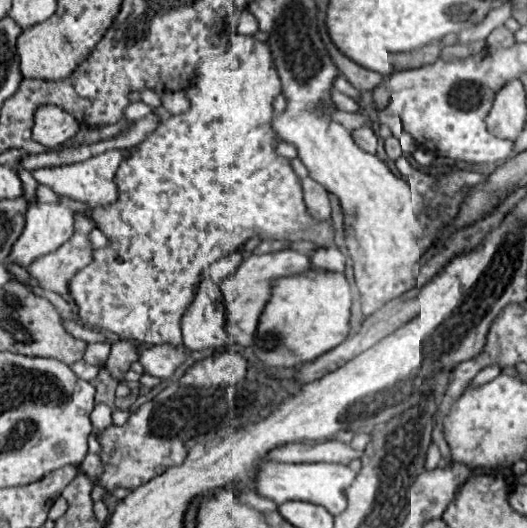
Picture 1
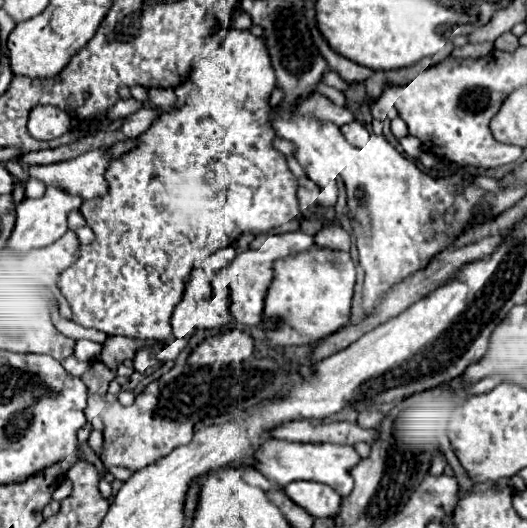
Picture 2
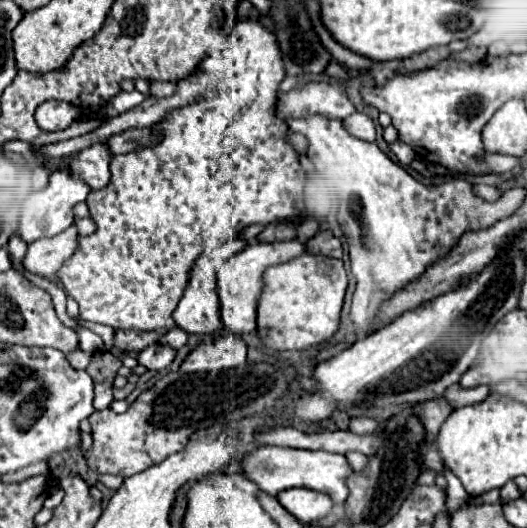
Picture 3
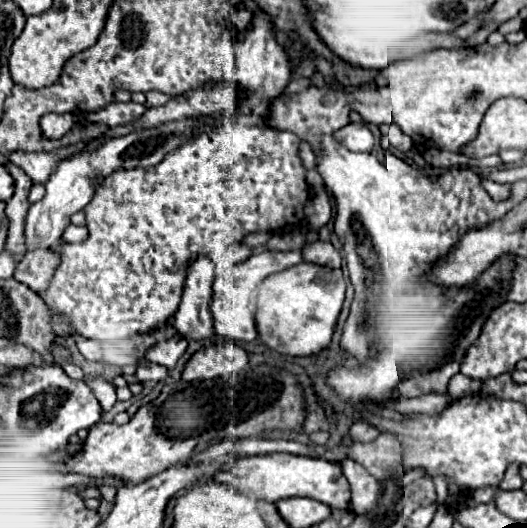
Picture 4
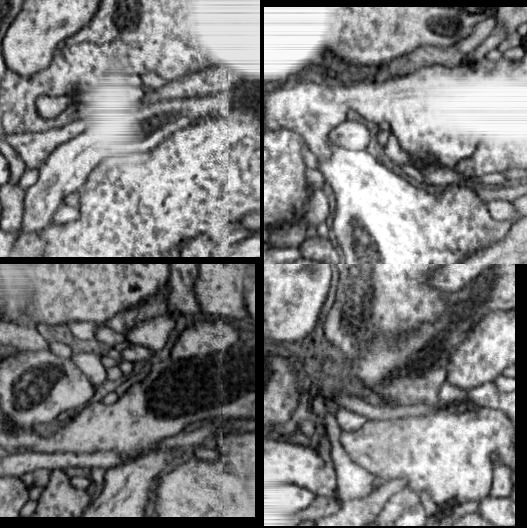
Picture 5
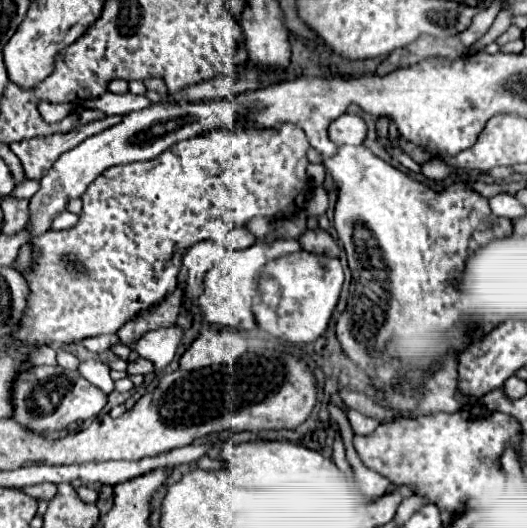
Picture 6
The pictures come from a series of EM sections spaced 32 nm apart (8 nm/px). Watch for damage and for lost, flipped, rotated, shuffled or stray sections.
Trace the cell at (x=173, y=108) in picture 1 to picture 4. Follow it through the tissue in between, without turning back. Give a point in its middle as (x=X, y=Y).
(x=156, y=99)

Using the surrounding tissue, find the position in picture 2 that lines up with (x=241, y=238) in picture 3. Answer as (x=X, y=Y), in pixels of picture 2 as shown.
(x=234, y=246)

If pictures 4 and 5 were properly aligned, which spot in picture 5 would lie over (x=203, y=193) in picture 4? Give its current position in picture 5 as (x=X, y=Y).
(x=198, y=176)

